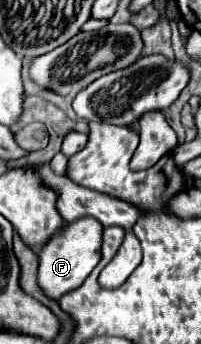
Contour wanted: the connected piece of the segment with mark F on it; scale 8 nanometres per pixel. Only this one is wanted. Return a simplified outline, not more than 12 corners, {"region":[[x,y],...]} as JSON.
{"region":[[78,218],[40,250],[38,286],[54,300],[100,262],[104,226]]}

